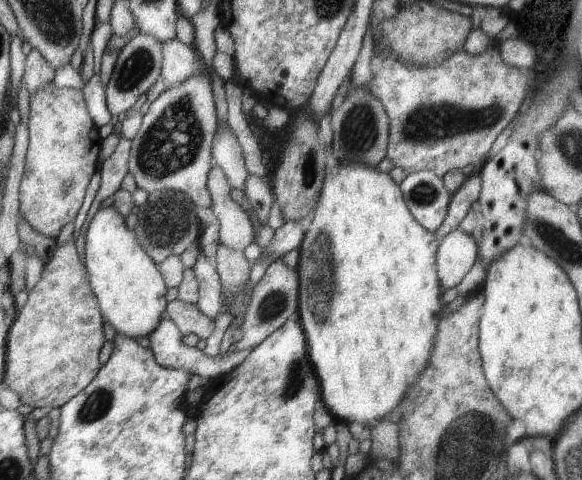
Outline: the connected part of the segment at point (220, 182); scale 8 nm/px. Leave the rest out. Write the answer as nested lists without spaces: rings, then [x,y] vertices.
[[[213,165],[208,174],[207,189],[212,198],[212,209],[219,221],[220,242],[231,250],[244,251],[255,240],[249,215],[231,199],[232,186],[221,168]]]

